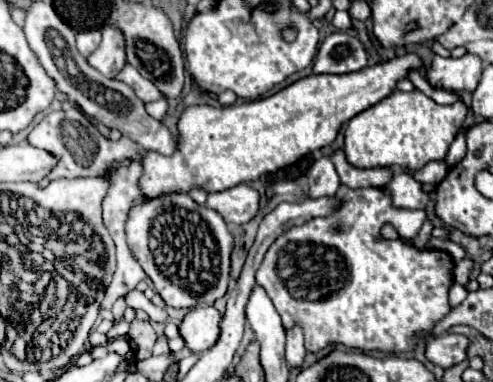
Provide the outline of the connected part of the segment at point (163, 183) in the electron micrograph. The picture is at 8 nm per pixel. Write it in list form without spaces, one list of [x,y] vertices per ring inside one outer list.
[[[404,55],[360,69],[360,73],[310,75],[258,101],[230,107],[186,107],[178,119],[174,155],[166,157],[156,151],[142,153],[140,163],[144,171],[138,179],[140,193],[144,199],[158,199],[168,193],[190,193],[194,187],[216,193],[288,167],[300,157],[328,147],[346,121],[388,97],[396,81],[404,79],[406,73],[416,67],[422,67],[422,61],[416,55]]]

